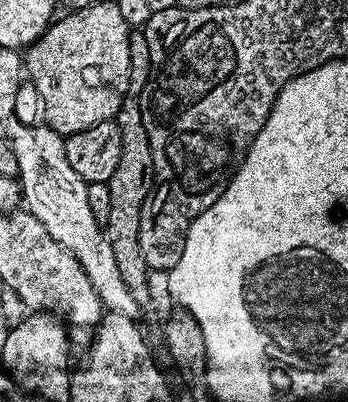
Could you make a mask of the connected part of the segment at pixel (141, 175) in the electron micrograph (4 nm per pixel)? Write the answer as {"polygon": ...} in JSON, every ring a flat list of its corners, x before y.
{"polygon":[[133,29,129,32,129,56,131,65,129,66,129,84,127,93,119,105,115,122,119,129,119,142,122,144,119,149,119,166,115,168,115,173,111,173,109,178,109,196,111,197,111,209,109,216,103,220,103,230,106,239,111,245,111,253,115,253,115,266,119,269,119,277,123,277,123,285,135,297,139,305,145,305,149,299,149,278,151,272,147,261,143,261,143,249,139,245,139,217,143,205,149,200,149,194,153,192,155,176,153,174,153,154,151,153,151,141,147,137,147,129,143,125,143,113,141,112,141,94,145,88,145,83,149,80,149,66,151,65,151,49,147,49,147,37,144,30]]}

